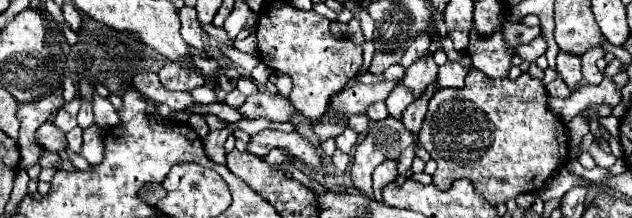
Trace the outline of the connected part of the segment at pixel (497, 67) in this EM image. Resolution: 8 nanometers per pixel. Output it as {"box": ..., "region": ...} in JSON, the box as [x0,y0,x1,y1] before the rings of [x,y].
{"box":[468,29,514,77],"region":[[[496,29],[496,33],[484,41],[476,37],[476,31],[470,31],[470,45],[468,53],[472,59],[472,65],[486,73],[488,77],[506,77],[510,69],[510,57],[514,55],[514,49],[508,49],[502,41],[502,31]]]}

